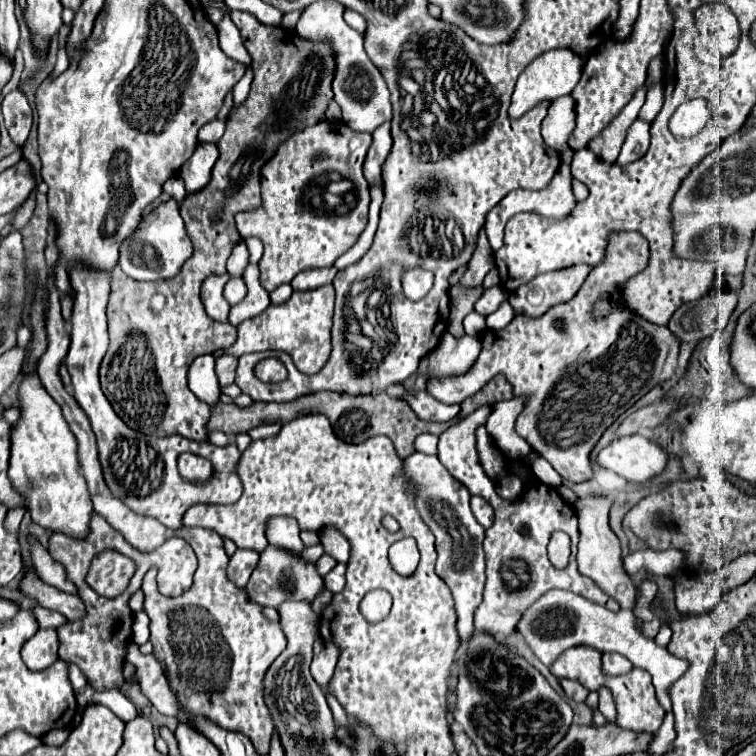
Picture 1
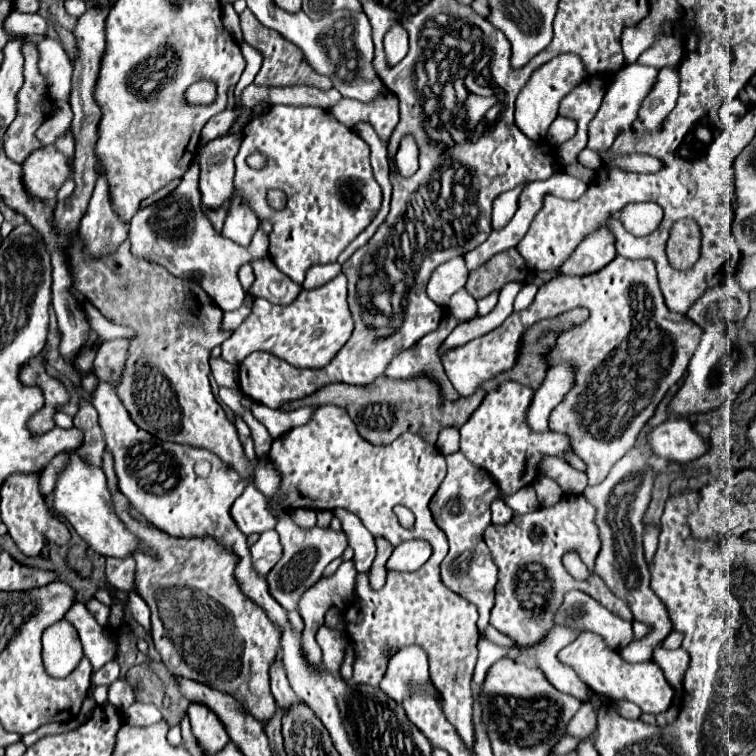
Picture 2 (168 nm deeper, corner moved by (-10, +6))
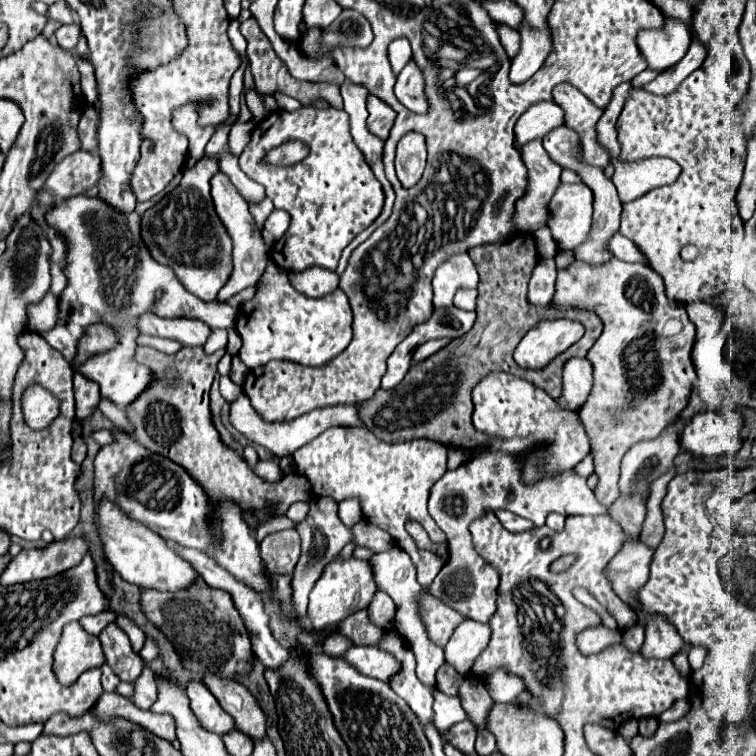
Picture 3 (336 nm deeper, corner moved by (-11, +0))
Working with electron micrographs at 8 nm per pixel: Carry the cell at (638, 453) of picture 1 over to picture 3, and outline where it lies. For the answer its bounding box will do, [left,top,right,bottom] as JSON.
[680,410,744,456]

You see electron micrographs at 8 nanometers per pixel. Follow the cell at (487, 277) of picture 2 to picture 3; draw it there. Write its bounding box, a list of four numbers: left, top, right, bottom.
[358,232,602,452]

